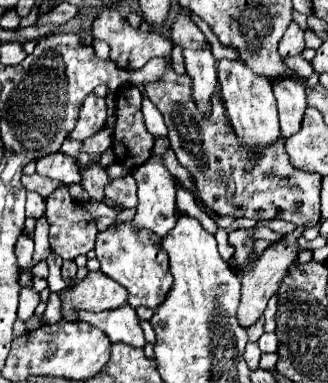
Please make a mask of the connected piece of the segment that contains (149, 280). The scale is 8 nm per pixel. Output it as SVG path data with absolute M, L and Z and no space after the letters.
M132 220L114 222L108 230L98 232L96 238L94 250L96 258L100 260L100 270L124 288L128 288L128 304L132 308L156 308L172 286L172 274L168 276L168 256L158 250L154 238L156 236L152 236L152 232L136 232L136 228L132 228Z

